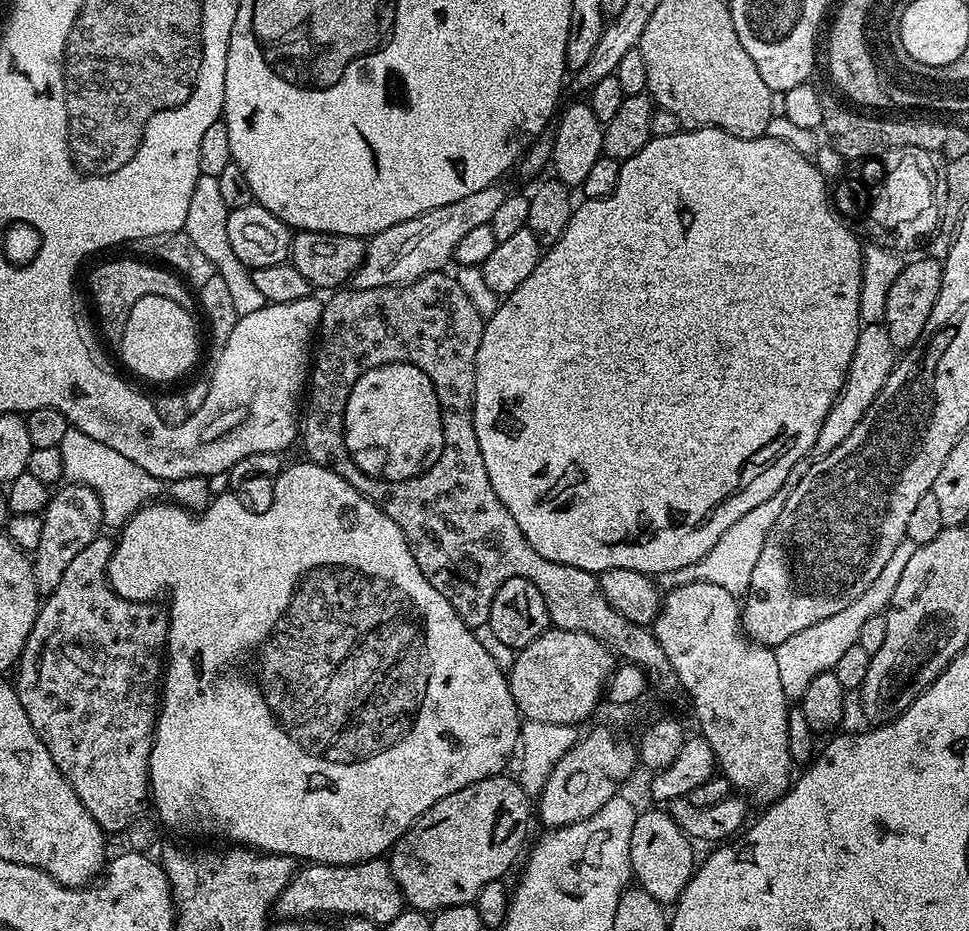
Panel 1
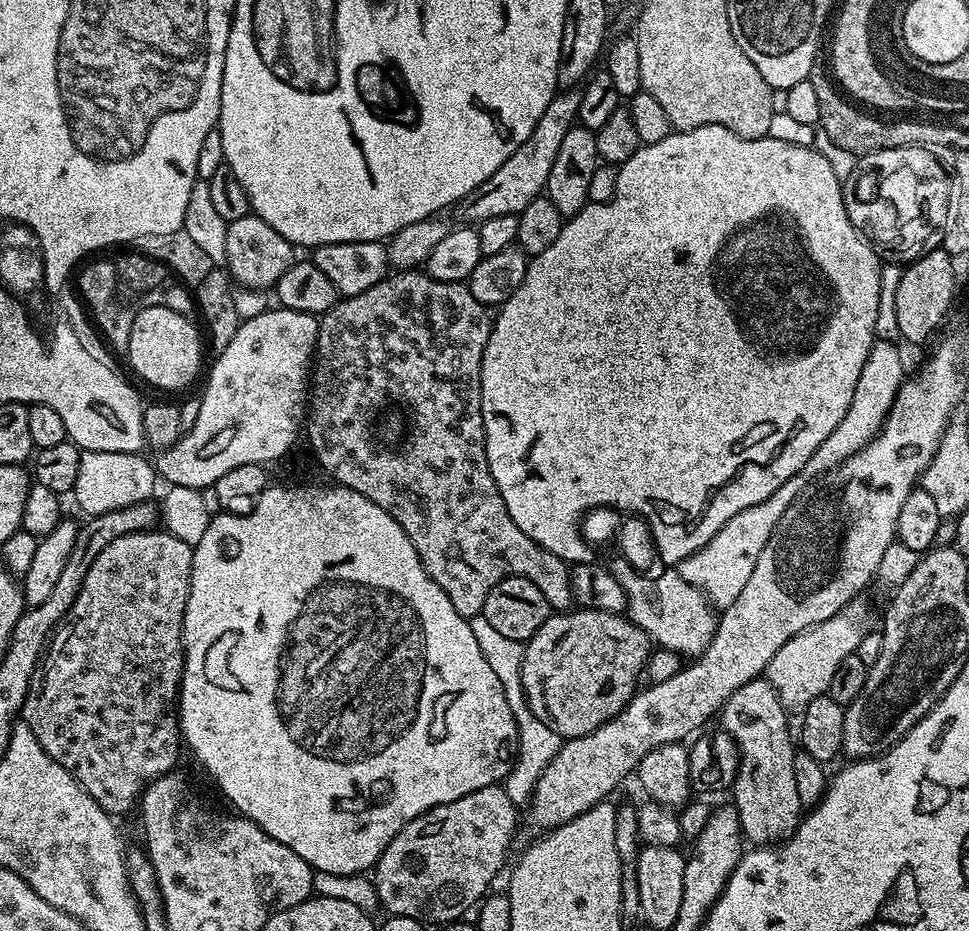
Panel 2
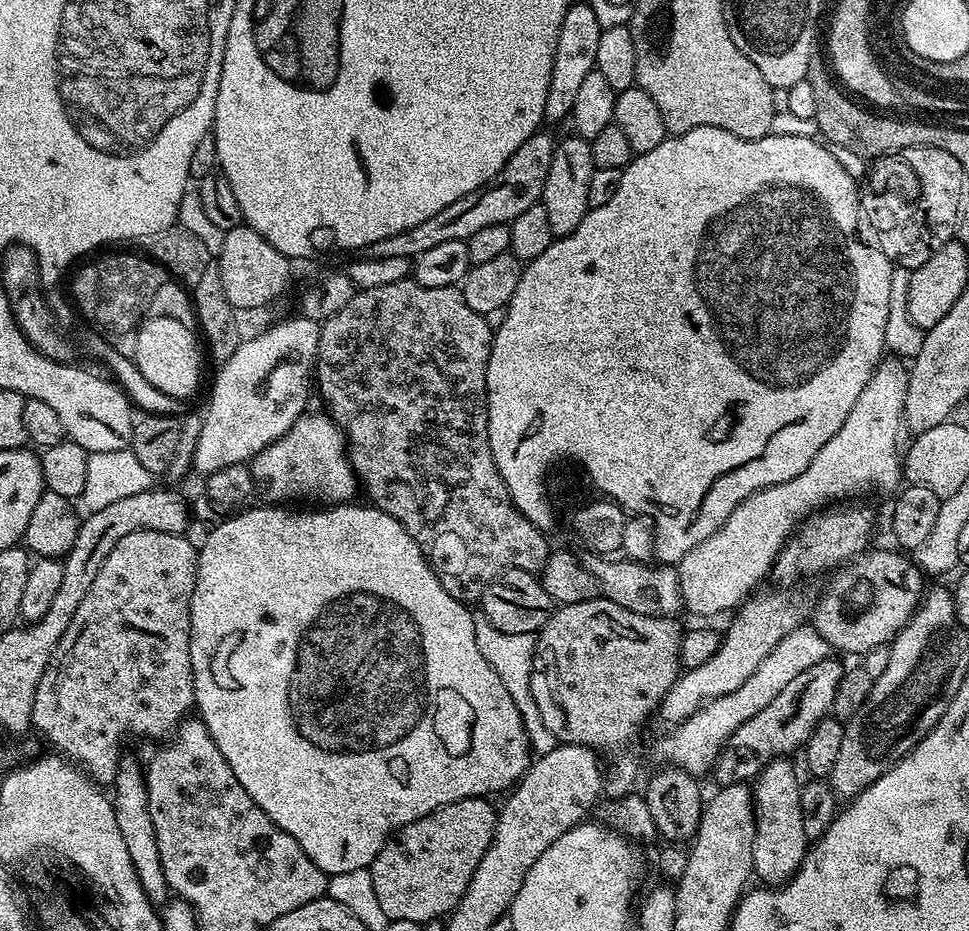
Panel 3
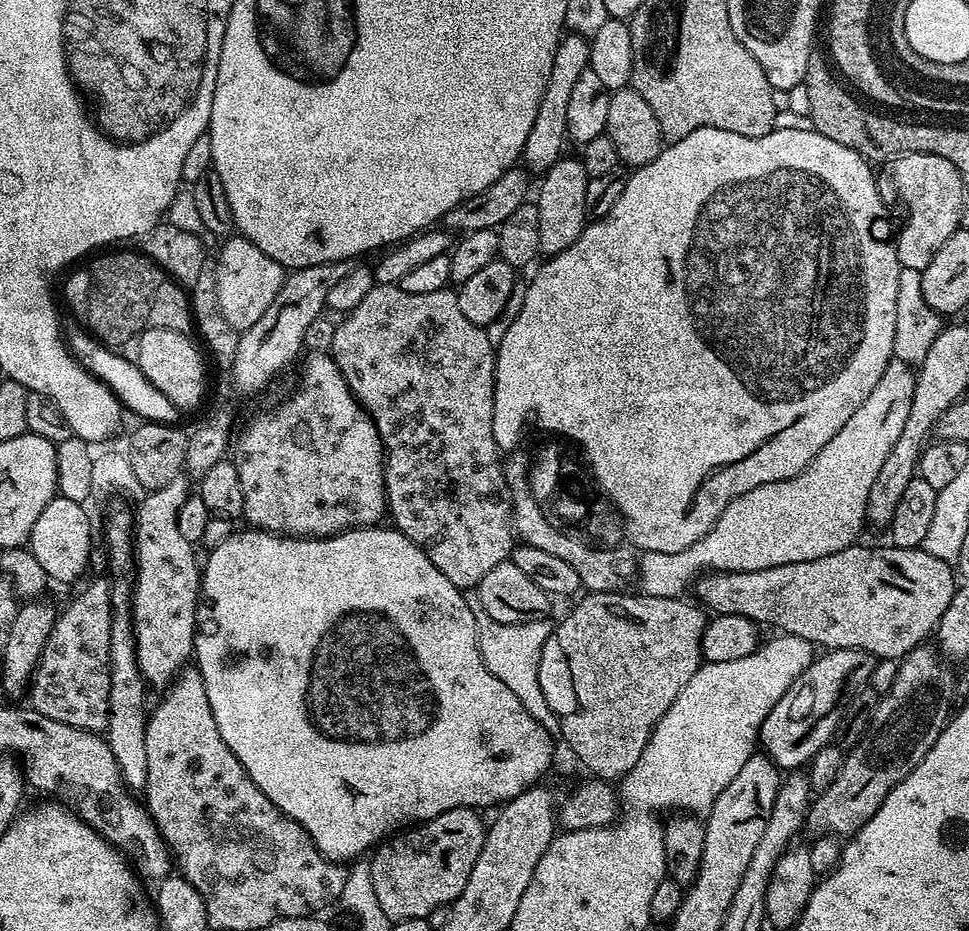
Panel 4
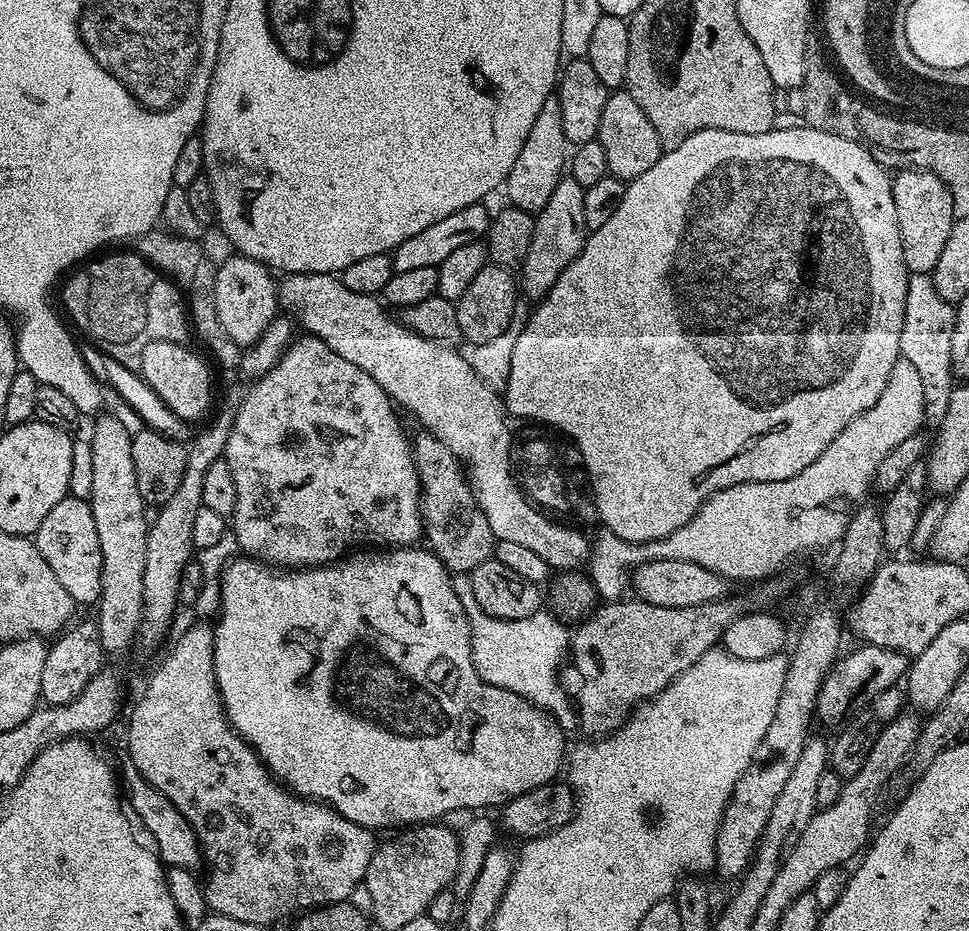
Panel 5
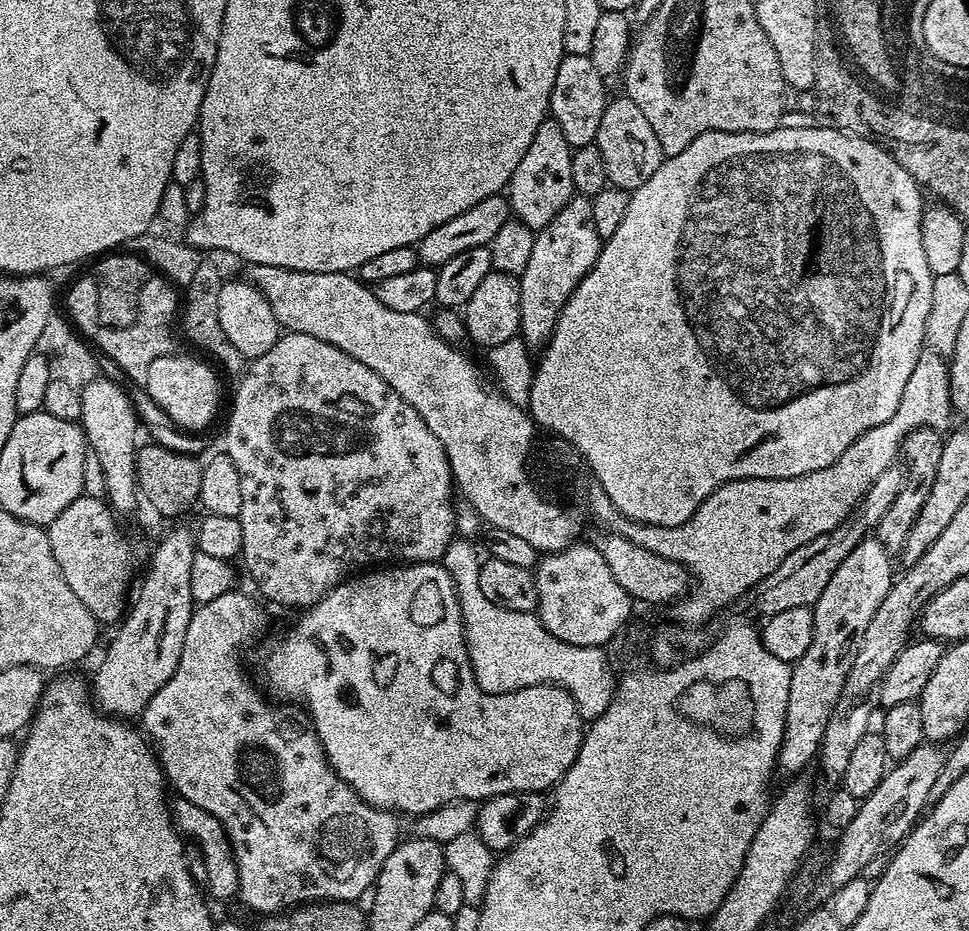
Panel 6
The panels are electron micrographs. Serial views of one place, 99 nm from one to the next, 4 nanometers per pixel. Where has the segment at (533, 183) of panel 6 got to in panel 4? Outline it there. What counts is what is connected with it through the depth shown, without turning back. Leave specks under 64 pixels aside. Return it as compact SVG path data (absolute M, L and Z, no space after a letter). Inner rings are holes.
M575 34L561 35L554 54L554 66L550 66L550 82L546 82L546 94L542 94L538 114L534 118L534 127L530 129L530 138L526 138L526 146L522 153L523 163L533 173L535 173L534 171L537 174L547 172L551 164L555 164L565 155L564 144L566 145L568 140L566 109L578 74L582 74L582 70L589 68L589 58L590 50L588 49L588 40L585 37Z

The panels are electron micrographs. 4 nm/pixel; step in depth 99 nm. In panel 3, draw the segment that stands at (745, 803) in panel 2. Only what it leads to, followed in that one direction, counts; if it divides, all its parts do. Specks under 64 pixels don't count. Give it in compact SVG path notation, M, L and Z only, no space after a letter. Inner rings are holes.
M777 758L767 761L754 780L754 799L756 801L756 833L754 834L754 854L752 871L757 881L768 886L787 884L810 847L803 829L800 791L802 780L796 777L791 759Z

